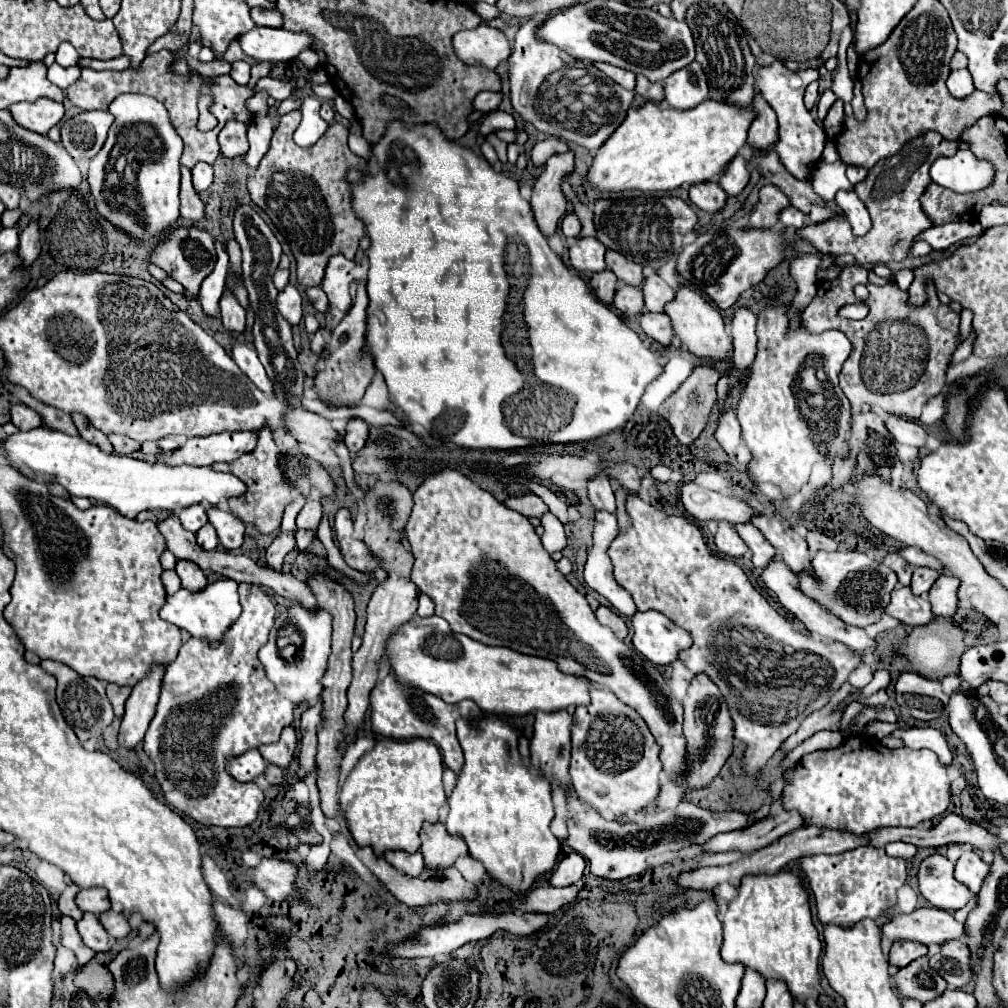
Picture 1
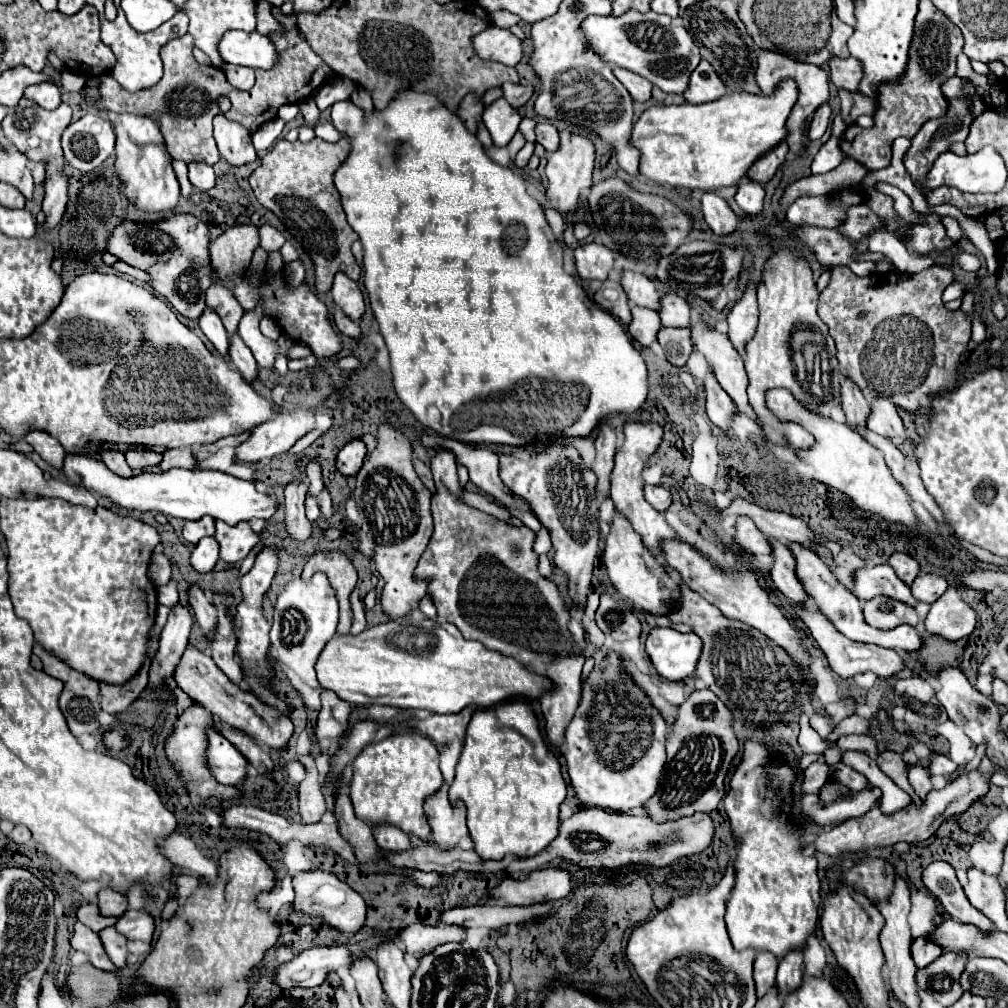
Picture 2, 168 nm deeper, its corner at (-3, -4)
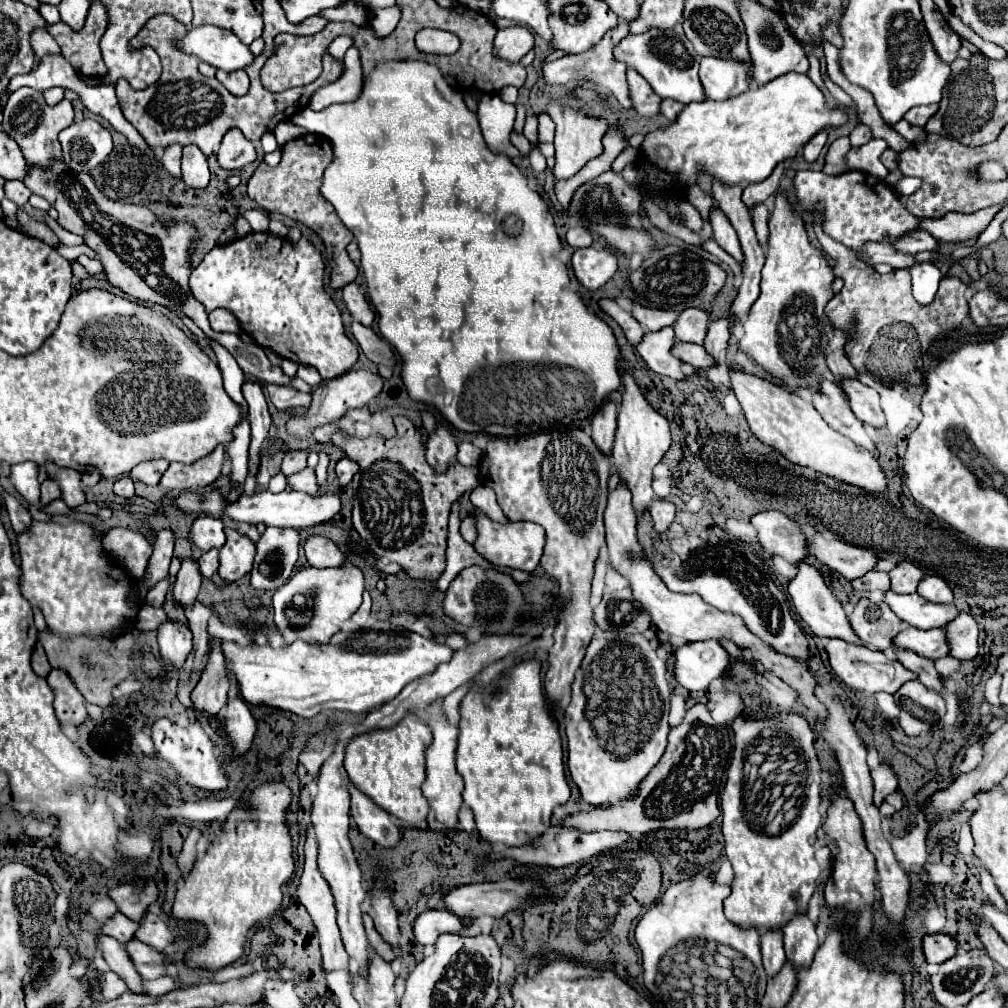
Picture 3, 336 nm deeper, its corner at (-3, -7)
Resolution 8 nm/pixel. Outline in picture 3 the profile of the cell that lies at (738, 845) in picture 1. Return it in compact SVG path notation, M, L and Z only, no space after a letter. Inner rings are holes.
M882 763L878 769L872 771L872 783L874 783L874 805L880 807L884 797L890 795L892 791L896 791L898 781L890 769L890 765Z

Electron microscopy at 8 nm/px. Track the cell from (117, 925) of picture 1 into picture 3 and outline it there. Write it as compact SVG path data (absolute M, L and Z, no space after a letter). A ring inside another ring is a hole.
M146 913L144 921L140 923L138 927L138 933L134 933L134 937L158 951L164 951L166 945L172 943L172 933L166 925L164 919L160 919L158 915L152 915L152 913Z

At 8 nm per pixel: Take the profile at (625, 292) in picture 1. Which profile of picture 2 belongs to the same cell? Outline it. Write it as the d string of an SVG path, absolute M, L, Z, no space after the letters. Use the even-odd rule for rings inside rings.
M632 306L632 322L628 326L628 332L636 342L640 342L644 348L650 348L656 342L656 334L660 328L660 316L654 314L654 310L642 310L638 306Z

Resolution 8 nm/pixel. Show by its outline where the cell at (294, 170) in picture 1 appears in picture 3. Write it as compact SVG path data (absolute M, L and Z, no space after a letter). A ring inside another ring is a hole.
M314 133L302 135L282 147L282 159L276 167L268 167L266 163L258 165L258 169L248 181L248 197L256 201L258 207L266 209L268 213L280 213L284 217L290 217L296 223L302 223L316 233L326 245L328 263L332 267L330 287L340 289L356 279L358 269L346 253L346 245L354 239L354 235L346 229L340 217L336 217L336 211L330 205L330 201L326 201L324 195L320 193L322 175L326 167L332 163L332 159L334 159L334 151L332 151L330 141Z

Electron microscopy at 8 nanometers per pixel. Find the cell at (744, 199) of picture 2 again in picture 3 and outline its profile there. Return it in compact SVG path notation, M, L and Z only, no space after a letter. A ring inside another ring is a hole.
M754 205L752 209L752 221L754 221L754 229L758 235L758 241L764 245L768 239L768 209L766 205Z

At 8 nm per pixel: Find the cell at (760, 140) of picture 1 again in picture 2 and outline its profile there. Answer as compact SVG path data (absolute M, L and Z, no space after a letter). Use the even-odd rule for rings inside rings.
M782 142L782 146L776 146L772 150L772 154L766 154L766 158L760 158L760 162L756 162L748 170L746 178L750 178L752 182L758 182L758 184L766 184L776 174L778 166L784 162L786 154L788 154L788 144Z

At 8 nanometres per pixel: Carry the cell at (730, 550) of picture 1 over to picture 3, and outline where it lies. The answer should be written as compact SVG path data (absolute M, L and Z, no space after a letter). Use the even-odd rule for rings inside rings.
M764 511L750 519L758 533L758 543L764 551L780 555L790 563L806 557L806 537L802 529L780 511Z

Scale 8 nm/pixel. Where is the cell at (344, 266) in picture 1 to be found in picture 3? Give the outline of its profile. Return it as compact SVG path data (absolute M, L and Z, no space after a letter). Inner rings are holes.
M350 283L350 285L346 285L346 287L342 289L342 293L344 293L342 299L344 299L344 303L346 303L348 313L350 313L356 321L360 321L362 325L370 327L372 321L374 321L374 313L372 313L372 309L370 309L366 297L360 295L360 291L358 291L358 283Z

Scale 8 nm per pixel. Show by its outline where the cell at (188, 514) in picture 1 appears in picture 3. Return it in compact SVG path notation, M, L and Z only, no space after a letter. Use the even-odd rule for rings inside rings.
M200 515L192 529L190 529L190 535L192 535L192 543L200 549L200 551L208 551L212 547L222 547L226 537L224 537L224 523L216 517L206 517L206 515Z

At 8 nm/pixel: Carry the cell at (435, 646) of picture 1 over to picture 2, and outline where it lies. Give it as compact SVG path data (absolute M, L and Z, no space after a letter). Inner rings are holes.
M408 616L366 628L358 636L336 634L326 644L326 650L322 650L316 662L316 672L318 672L318 682L324 690L332 690L340 700L346 700L350 704L428 708L438 714L458 714L470 704L488 708L508 698L522 698L522 696L538 698L544 690L552 686L548 678L528 672L514 658L500 656L498 652L482 646L482 642L464 640L460 630L450 622L440 624L428 618L414 620Z

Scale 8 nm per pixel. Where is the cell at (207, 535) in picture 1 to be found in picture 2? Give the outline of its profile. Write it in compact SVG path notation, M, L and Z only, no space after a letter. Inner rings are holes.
M202 538L202 542L192 552L192 560L190 560L192 568L196 572L214 570L216 562L218 562L218 552L220 552L220 546L214 538Z

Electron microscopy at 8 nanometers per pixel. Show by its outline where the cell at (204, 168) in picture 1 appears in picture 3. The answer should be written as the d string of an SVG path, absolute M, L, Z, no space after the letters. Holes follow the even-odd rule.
M186 145L184 147L182 181L188 187L194 187L194 189L204 189L208 185L208 181L210 181L208 161L206 161L204 153L196 145Z

